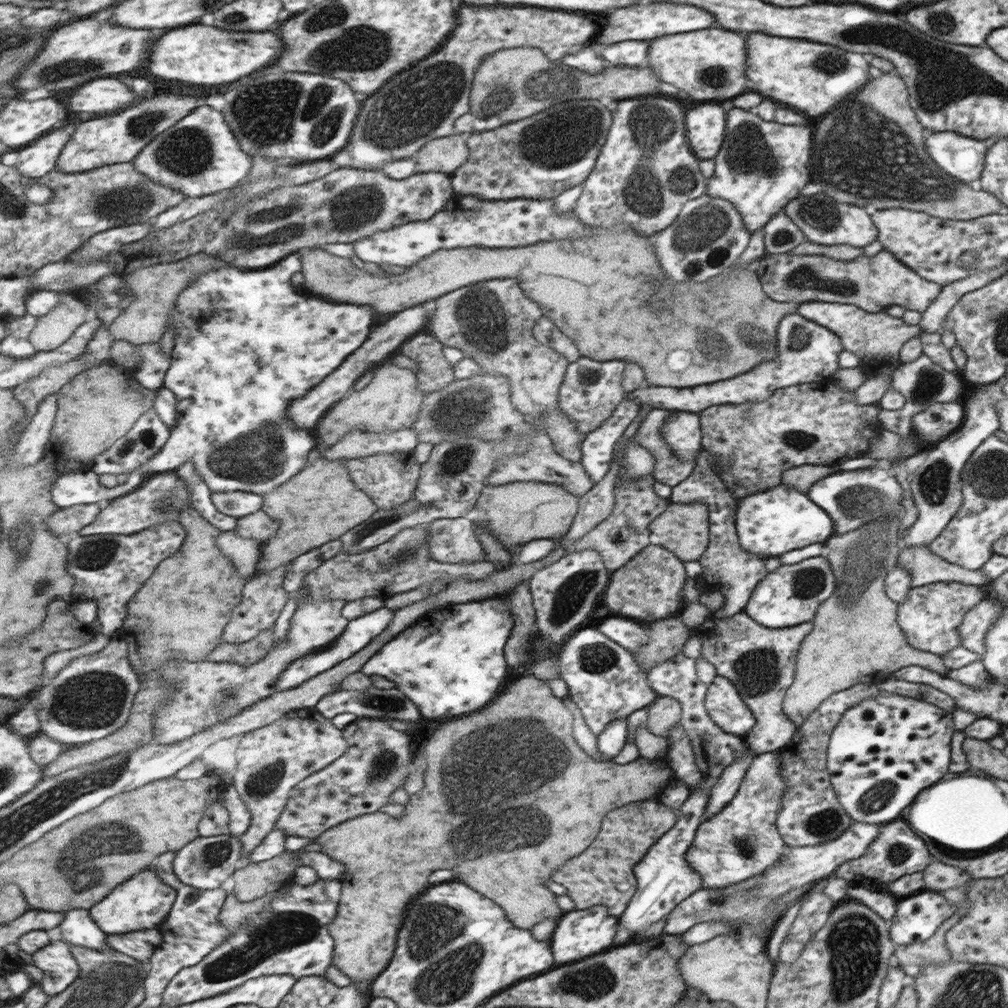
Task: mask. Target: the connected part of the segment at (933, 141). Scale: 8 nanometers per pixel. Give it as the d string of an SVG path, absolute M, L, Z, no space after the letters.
M928 131L928 154L946 174L965 184L980 178L988 139L968 138L957 132Z

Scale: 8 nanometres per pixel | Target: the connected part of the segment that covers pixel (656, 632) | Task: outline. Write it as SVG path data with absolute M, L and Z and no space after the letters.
M668 617L649 623L650 640L635 655L641 669L648 673L657 664L662 664L683 652L685 642L692 630L683 624L680 617Z

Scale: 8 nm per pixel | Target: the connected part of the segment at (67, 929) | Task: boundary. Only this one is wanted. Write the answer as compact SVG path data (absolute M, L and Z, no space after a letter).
M76 908L66 914L60 926L64 940L87 949L112 950L108 944L108 933L94 920L88 910Z

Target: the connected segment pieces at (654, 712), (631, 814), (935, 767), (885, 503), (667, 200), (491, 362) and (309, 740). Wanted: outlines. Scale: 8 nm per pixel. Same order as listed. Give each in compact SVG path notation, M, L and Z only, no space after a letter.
M658 696L654 703L647 707L647 729L657 736L668 740L671 728L682 720L680 703L670 697Z
M658 797L612 810L605 816L601 836L587 851L567 860L552 872L552 880L567 888L574 902L574 910L604 905L612 916L620 916L630 906L638 890L635 867L650 848L675 826L677 820L677 813L660 802Z
M880 691L875 697L852 707L839 721L840 728L831 732L832 748L827 748L827 768L832 768L831 784L836 784L836 792L840 792L842 808L848 808L856 822L884 825L900 820L924 788L948 774L956 728L950 712L935 704Z
M864 468L832 474L812 485L807 496L828 514L837 535L846 535L861 527L872 525L896 527L898 516L908 516L902 505L902 486L898 484L894 474L882 468Z
M668 96L618 101L607 142L599 152L593 172L582 183L583 189L574 210L587 226L608 228L624 222L632 230L651 238L675 222L682 214L684 204L706 192L709 180L698 170L698 158L686 144L684 110L666 98Z
M505 278L482 281L449 292L431 301L433 313L424 331L436 337L443 346L458 348L468 358L473 358L486 373L505 376L511 385L511 400L521 413L529 418L544 417L548 436L555 443L555 451L568 461L581 462L583 459L583 438L577 429L577 424L563 414L559 406L559 387L566 377L565 370L568 362L565 356L558 354L554 348L542 344L532 335L532 327L542 316L538 302L532 302L524 296L522 288L518 286L518 279Z
M318 708L292 711L263 729L250 733L251 742L243 742L238 756L238 766L234 772L234 784L239 789L248 808L252 811L253 823L242 836L245 851L243 864L250 862L253 852L278 828L279 820L291 802L292 791L309 776L324 770L342 758L349 751L345 729L338 728L334 719L328 718Z

